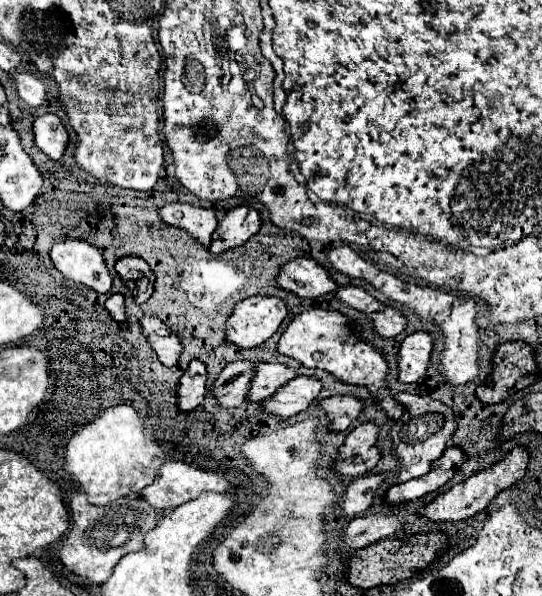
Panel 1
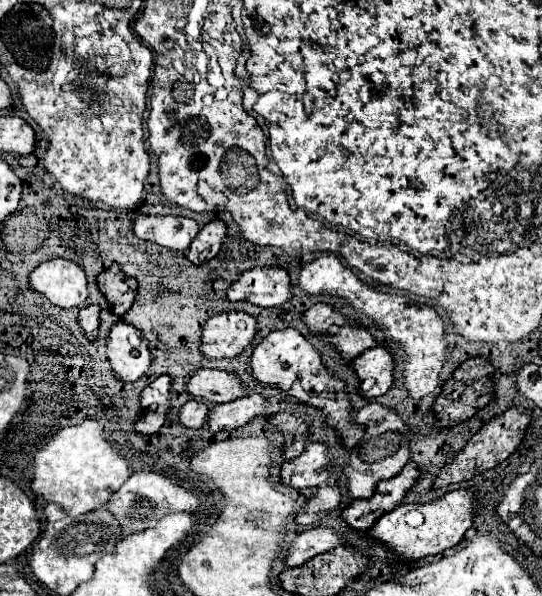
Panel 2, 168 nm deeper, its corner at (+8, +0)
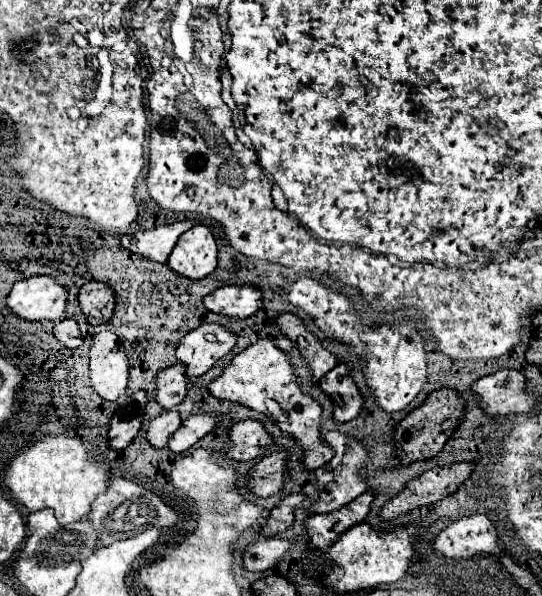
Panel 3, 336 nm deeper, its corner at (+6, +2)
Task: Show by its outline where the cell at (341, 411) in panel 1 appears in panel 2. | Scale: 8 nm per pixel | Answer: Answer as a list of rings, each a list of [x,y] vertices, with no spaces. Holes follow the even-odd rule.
[[[276,413],[276,415],[268,415],[266,423],[284,435],[282,447],[284,453],[290,455],[290,459],[302,453],[306,445],[306,423],[302,421],[302,417],[290,413]]]

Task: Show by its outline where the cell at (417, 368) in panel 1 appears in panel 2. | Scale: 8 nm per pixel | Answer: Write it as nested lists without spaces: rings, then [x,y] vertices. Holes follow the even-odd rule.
[[[374,347],[374,349],[364,351],[362,355],[358,355],[356,359],[350,361],[350,367],[354,369],[354,373],[358,375],[360,381],[374,379],[374,385],[364,393],[366,399],[380,397],[392,387],[394,361],[392,361],[390,351],[384,347]]]

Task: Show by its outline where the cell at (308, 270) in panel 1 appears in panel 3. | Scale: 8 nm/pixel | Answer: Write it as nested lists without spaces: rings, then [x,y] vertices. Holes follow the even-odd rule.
[[[222,285],[204,297],[204,305],[212,313],[250,317],[262,307],[262,289],[256,285]]]

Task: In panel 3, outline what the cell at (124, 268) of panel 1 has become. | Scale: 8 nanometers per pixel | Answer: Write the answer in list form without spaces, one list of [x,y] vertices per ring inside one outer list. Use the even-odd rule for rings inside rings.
[[[88,281],[78,293],[82,311],[90,317],[92,325],[108,323],[116,309],[116,291],[112,285],[102,281]]]

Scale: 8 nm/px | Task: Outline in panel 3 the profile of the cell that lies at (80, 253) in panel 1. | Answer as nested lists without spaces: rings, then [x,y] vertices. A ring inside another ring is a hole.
[[[32,275],[16,281],[8,295],[8,307],[28,321],[60,321],[66,313],[68,289],[50,275]]]

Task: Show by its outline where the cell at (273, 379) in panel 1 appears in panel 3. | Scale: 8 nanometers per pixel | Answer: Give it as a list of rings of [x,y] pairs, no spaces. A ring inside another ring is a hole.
[[[176,363],[158,375],[158,395],[156,401],[164,407],[176,407],[180,401],[184,401],[188,393],[190,377],[186,375],[186,367],[182,363]]]

